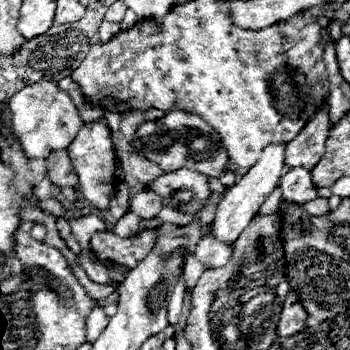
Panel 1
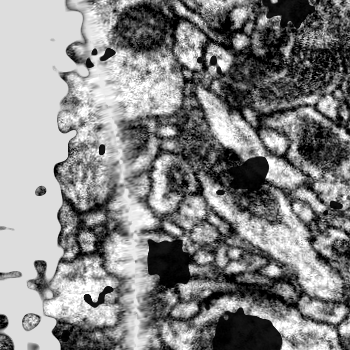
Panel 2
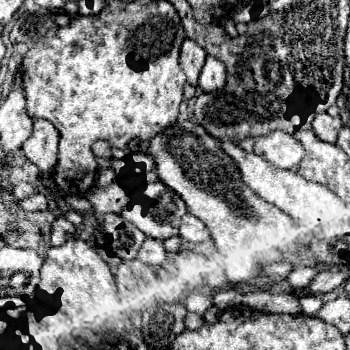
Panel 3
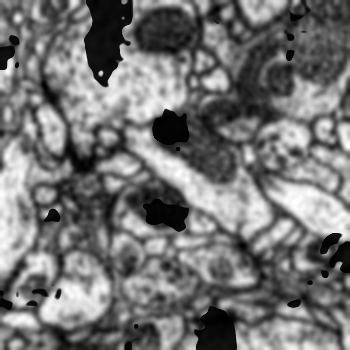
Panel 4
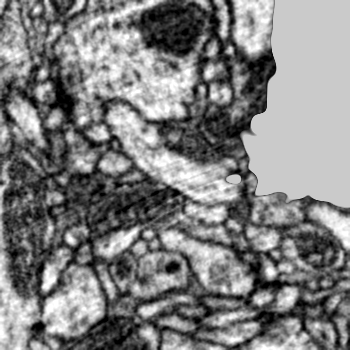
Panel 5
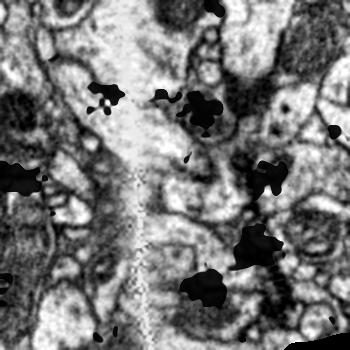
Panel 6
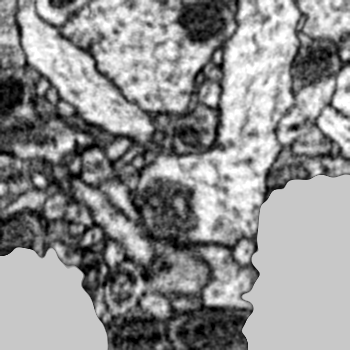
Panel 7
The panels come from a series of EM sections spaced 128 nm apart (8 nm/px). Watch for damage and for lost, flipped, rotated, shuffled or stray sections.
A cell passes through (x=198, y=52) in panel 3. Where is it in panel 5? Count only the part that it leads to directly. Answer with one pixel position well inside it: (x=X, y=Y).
(x=213, y=70)

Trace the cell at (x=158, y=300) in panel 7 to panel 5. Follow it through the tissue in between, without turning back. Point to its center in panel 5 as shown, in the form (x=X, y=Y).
(x=189, y=312)

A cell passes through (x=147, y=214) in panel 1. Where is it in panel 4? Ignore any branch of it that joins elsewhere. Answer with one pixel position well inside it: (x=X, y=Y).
(x=199, y=224)

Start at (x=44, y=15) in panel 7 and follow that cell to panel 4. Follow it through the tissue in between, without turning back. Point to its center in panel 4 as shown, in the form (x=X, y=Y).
(x=59, y=1)

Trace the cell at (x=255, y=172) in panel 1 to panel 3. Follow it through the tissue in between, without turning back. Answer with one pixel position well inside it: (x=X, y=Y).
(x=285, y=189)

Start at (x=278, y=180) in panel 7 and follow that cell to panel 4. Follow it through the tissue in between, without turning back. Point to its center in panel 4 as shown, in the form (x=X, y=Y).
(x=312, y=172)

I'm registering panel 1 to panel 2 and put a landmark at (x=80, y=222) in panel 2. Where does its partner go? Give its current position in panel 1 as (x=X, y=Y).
(x=102, y=87)

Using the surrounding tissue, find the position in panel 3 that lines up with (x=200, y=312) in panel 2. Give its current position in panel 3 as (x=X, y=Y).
(x=205, y=325)

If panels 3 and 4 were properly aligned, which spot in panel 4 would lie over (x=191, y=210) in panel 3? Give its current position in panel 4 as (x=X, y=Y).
(x=196, y=202)

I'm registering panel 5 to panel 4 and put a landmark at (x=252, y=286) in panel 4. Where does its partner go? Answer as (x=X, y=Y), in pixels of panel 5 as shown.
(x=247, y=282)

